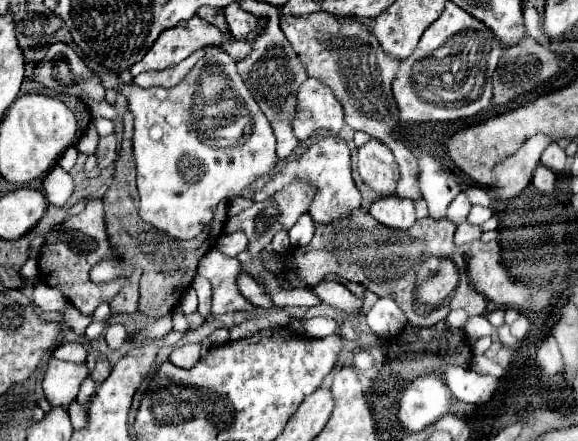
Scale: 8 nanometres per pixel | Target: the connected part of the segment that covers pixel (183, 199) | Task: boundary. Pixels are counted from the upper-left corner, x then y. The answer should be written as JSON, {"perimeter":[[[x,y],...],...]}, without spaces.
{"perimeter":[[[207,52],[205,58],[173,88],[141,88],[137,84],[121,84],[119,82],[119,76],[109,76],[109,74],[99,74],[101,76],[101,82],[105,88],[117,88],[119,92],[123,92],[127,96],[127,102],[129,102],[129,110],[133,112],[135,116],[135,132],[133,132],[133,154],[135,154],[135,164],[137,164],[137,190],[139,190],[139,216],[143,222],[155,226],[157,230],[163,230],[167,232],[169,236],[177,238],[177,240],[191,240],[195,238],[213,218],[213,210],[217,208],[217,204],[227,198],[237,198],[241,196],[241,192],[259,176],[271,172],[277,164],[277,154],[275,154],[275,134],[267,122],[267,118],[263,116],[261,108],[257,106],[255,98],[251,96],[251,92],[247,90],[247,86],[243,84],[241,76],[237,74],[237,68],[235,68],[235,60],[225,54],[225,52]]]}

